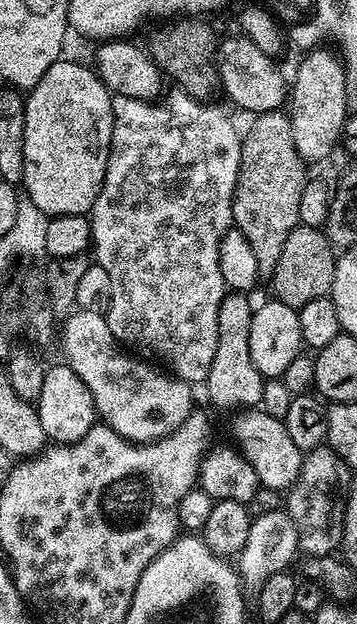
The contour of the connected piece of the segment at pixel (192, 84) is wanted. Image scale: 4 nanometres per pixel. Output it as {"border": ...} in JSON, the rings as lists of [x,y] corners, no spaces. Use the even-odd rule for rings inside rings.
{"border":[[[194,16],[183,17],[181,20],[175,21],[173,24],[170,24],[170,25],[175,24],[175,26],[170,26],[170,27],[167,28],[167,30],[160,31],[159,34],[156,35],[155,38],[151,40],[150,46],[148,45],[148,53],[149,53],[150,57],[154,59],[154,62],[158,65],[158,67],[161,68],[163,75],[165,75],[165,77],[167,79],[175,78],[175,80],[178,81],[179,88],[182,89],[182,90],[179,90],[179,91],[181,91],[181,93],[183,95],[185,95],[185,97],[187,97],[187,98],[196,98],[196,99],[199,99],[199,100],[213,99],[213,98],[210,98],[210,97],[213,96],[214,89],[216,89],[217,86],[218,86],[218,89],[219,89],[219,86],[220,86],[220,74],[219,74],[219,78],[218,78],[217,72],[214,71],[214,53],[216,53],[217,50],[220,50],[220,38],[219,38],[219,42],[218,42],[217,36],[214,35],[213,28],[210,27],[209,24],[206,23],[206,22],[209,22],[209,21],[199,20],[197,17],[194,17]]]}

